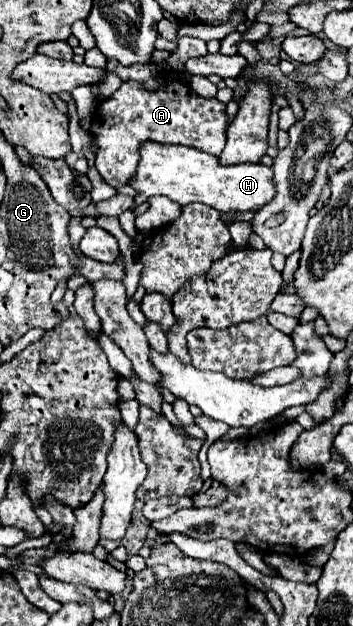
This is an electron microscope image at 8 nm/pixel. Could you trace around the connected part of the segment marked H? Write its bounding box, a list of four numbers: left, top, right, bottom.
[130,142,274,212]

